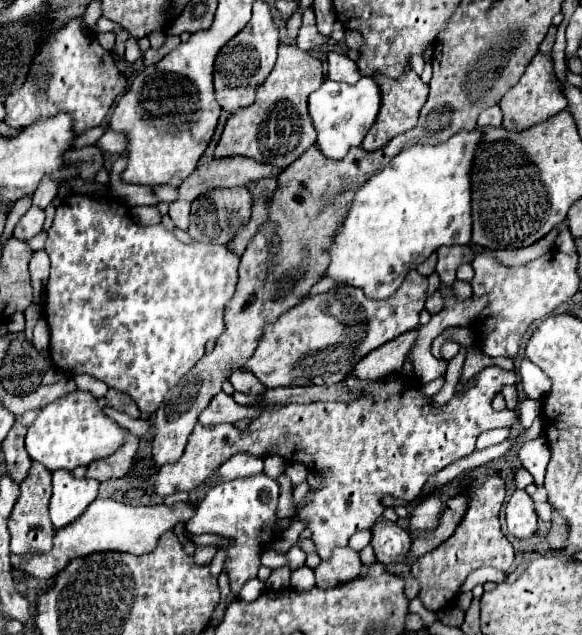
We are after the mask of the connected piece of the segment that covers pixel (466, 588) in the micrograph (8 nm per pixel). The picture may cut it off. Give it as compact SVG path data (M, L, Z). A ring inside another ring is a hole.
M480 568L480 570L474 570L466 580L464 580L464 584L462 584L462 592L470 592L474 586L478 586L478 584L486 584L486 582L496 582L496 584L500 584L500 582L504 582L508 578L508 572L502 572L502 570L498 570L498 568Z

